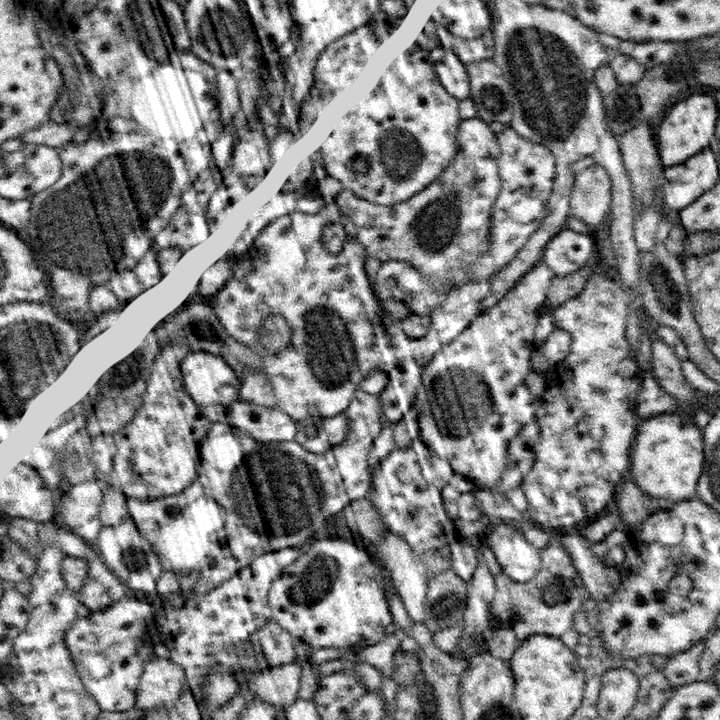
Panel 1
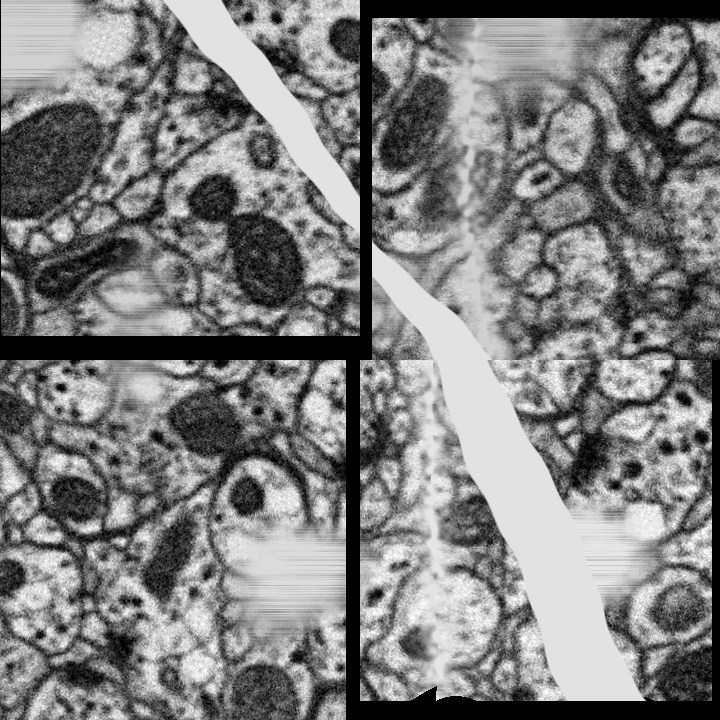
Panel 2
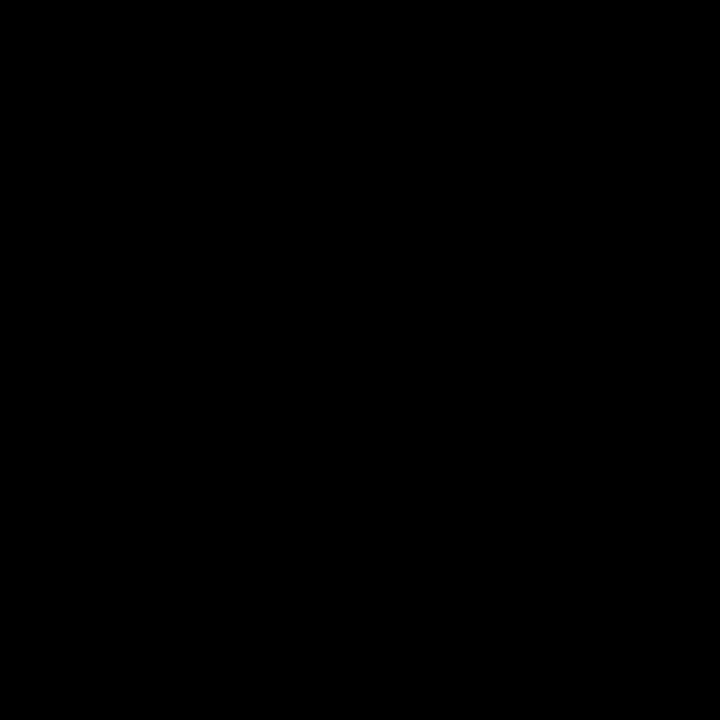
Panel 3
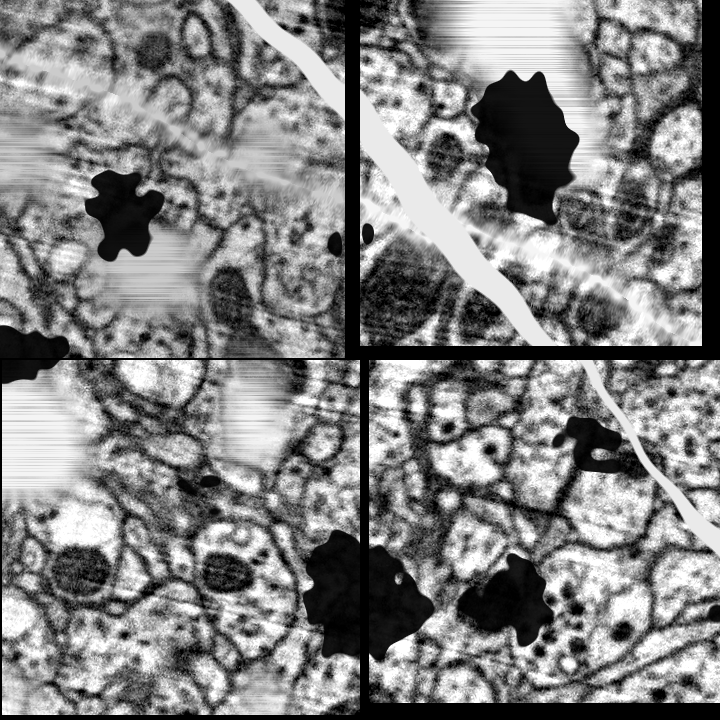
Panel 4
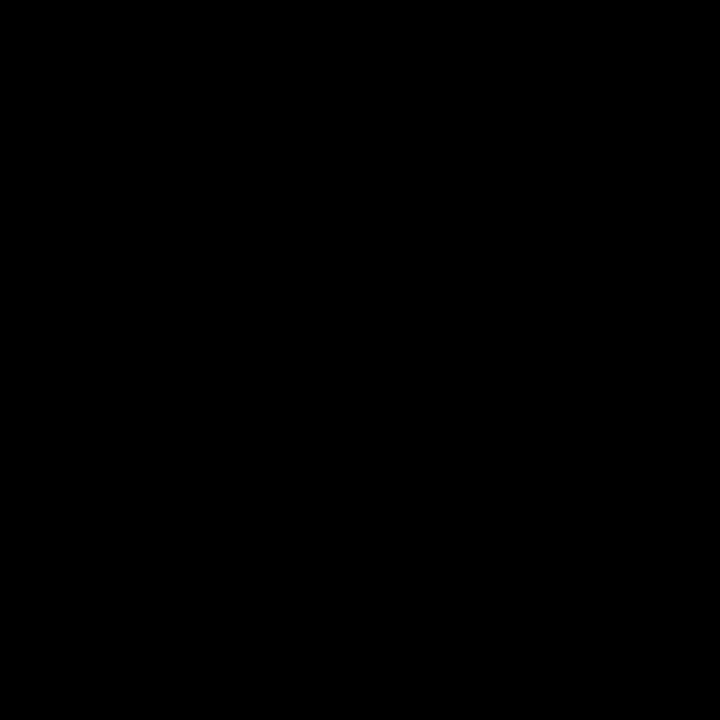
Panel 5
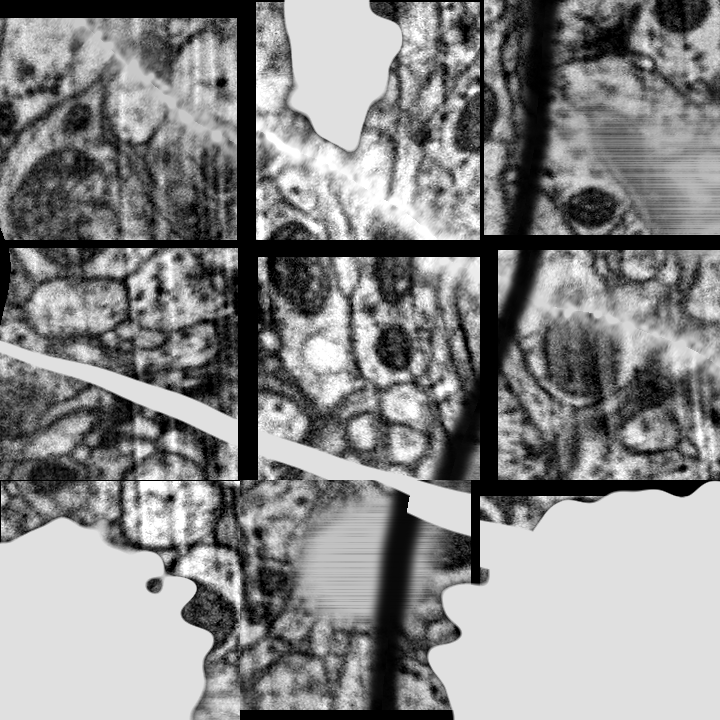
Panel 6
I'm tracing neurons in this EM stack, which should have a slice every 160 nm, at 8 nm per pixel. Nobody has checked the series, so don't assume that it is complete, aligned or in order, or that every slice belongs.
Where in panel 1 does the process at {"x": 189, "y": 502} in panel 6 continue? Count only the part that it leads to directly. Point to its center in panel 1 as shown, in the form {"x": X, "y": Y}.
{"x": 666, "y": 459}

